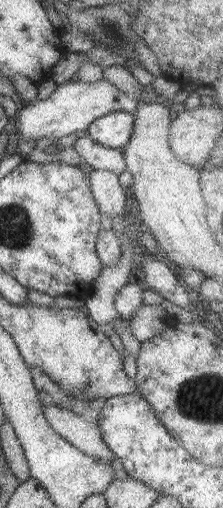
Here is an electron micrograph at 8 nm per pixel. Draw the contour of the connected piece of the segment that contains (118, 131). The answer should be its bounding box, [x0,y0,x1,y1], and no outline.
[84,111,133,149]

